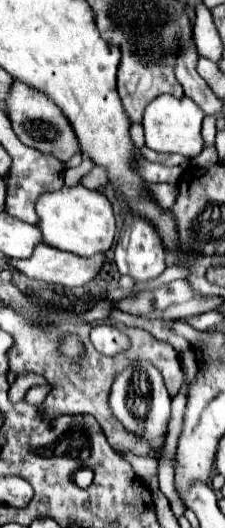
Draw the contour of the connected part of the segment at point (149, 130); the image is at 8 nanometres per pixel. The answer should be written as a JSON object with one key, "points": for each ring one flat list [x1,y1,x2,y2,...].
{"points":[[160,95,146,107,146,113,144,113,142,125,146,133,146,145,158,153,180,153,184,157,194,159,204,149,202,119,204,119,204,113,192,99,188,97,176,99,172,95]]}

